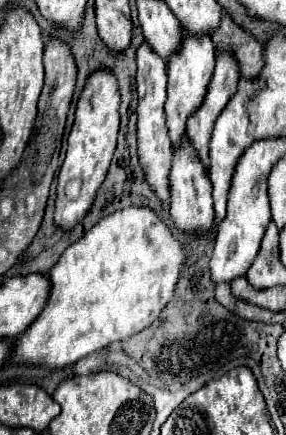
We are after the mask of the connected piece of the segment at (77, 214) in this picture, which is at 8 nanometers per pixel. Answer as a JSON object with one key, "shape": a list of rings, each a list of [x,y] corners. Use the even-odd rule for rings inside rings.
{"shape":[[[108,70],[94,72],[88,78],[88,82],[82,90],[82,96],[78,100],[74,126],[72,126],[72,132],[68,136],[66,158],[64,158],[60,174],[58,174],[54,224],[62,232],[70,232],[76,224],[80,224],[84,220],[84,216],[88,214],[88,210],[94,204],[94,198],[96,198],[100,184],[106,178],[110,160],[112,160],[114,150],[116,150],[116,136],[118,136],[118,126],[120,126],[118,106],[120,106],[120,92],[118,92],[116,78]],[[74,178],[82,180],[82,190],[80,190],[80,196],[76,200],[68,200],[68,196],[64,194],[64,188]]]}

